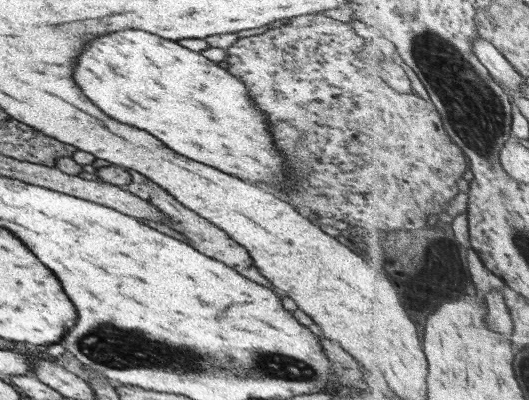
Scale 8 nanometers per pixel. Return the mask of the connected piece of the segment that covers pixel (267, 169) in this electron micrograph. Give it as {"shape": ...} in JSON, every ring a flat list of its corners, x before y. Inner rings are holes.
{"shape":[[110,32,84,44,82,52,76,56,72,78,82,94,106,116,150,133,172,152,252,184,262,182,258,186,272,193,274,188,284,190,282,186,274,186,286,180,282,178,286,174,286,166,284,158,280,158,280,154,274,150,270,134,266,132,268,124,262,118,264,114,250,104,253,100,241,80,232,78,229,72,226,74,226,70,218,68,216,62,206,60,199,52,190,52,176,42,162,40,148,32]]}

